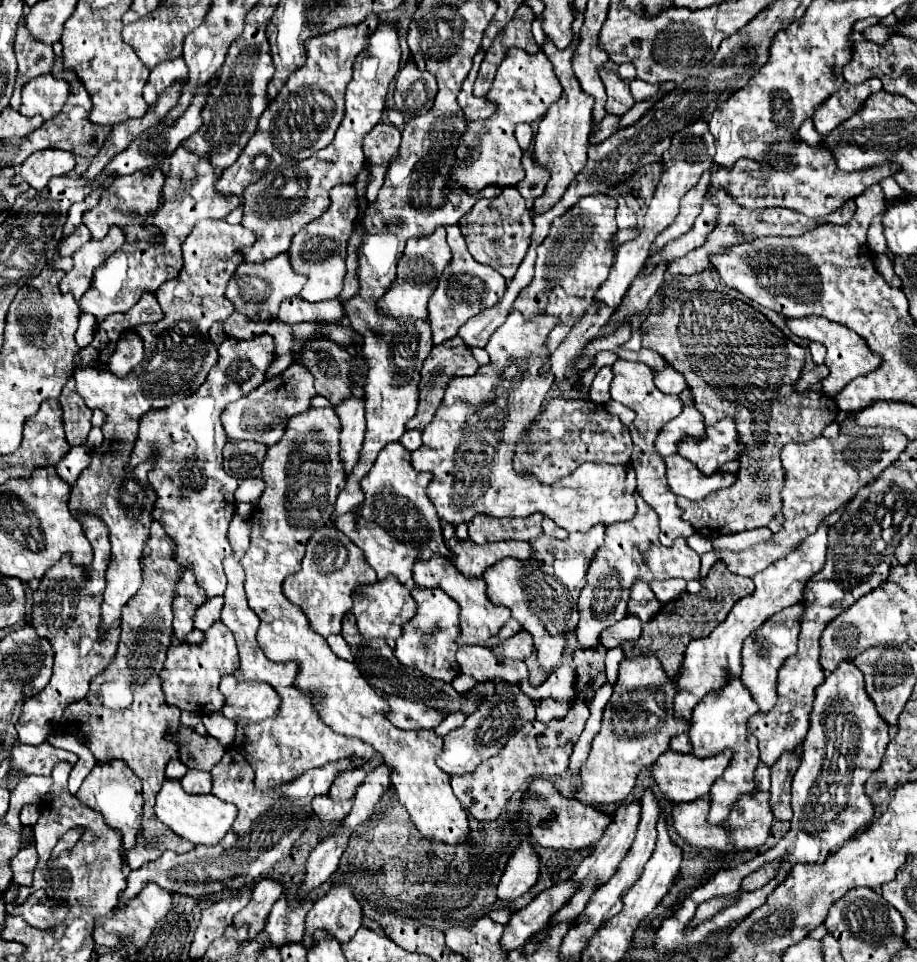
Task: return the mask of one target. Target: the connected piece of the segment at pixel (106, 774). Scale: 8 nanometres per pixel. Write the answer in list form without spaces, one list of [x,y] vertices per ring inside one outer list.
[[[121,759],[109,763],[97,763],[95,769],[85,777],[81,789],[77,791],[77,799],[89,805],[91,809],[103,813],[105,823],[123,833],[125,849],[131,849],[131,845],[135,845],[135,835],[141,827],[141,813],[143,813],[141,781]]]

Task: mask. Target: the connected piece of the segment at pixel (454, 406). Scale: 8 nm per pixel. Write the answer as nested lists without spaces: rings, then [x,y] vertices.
[[[515,309],[485,347],[491,355],[489,365],[483,365],[473,377],[453,377],[447,383],[443,403],[433,421],[423,429],[421,449],[411,453],[415,469],[433,473],[427,495],[441,521],[457,525],[471,521],[479,513],[493,517],[529,517],[543,513],[569,533],[585,533],[593,525],[611,525],[635,515],[637,481],[635,471],[627,465],[583,463],[573,475],[557,481],[553,487],[539,485],[535,477],[513,471],[511,453],[515,441],[531,425],[535,413],[541,409],[543,397],[555,381],[553,373],[541,369],[551,357],[545,341],[557,321],[557,317],[545,313],[525,319]]]

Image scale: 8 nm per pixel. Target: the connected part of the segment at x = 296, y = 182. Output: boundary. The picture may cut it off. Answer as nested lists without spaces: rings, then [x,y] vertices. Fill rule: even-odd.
[[[381,23],[379,29],[369,39],[369,47],[363,53],[359,53],[359,57],[355,59],[353,79],[347,85],[347,93],[345,93],[345,117],[337,129],[333,143],[327,149],[317,151],[311,159],[289,161],[281,165],[275,171],[275,177],[271,179],[269,187],[251,189],[249,185],[245,189],[243,193],[245,215],[241,225],[257,233],[257,243],[243,251],[245,261],[259,263],[287,251],[293,235],[299,233],[307,223],[315,221],[329,209],[331,205],[329,191],[335,185],[355,181],[365,161],[365,155],[361,149],[363,137],[383,117],[385,95],[389,91],[389,83],[399,71],[399,61],[401,61],[401,49],[399,49],[397,27],[393,23]]]

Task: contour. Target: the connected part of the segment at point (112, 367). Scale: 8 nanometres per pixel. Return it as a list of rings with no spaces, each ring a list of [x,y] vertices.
[[[127,329],[119,337],[119,341],[109,357],[109,363],[107,363],[109,371],[115,373],[115,377],[127,377],[127,373],[131,369],[135,369],[135,365],[139,365],[139,361],[143,361],[143,341],[139,341],[139,339],[141,337],[133,329]]]

